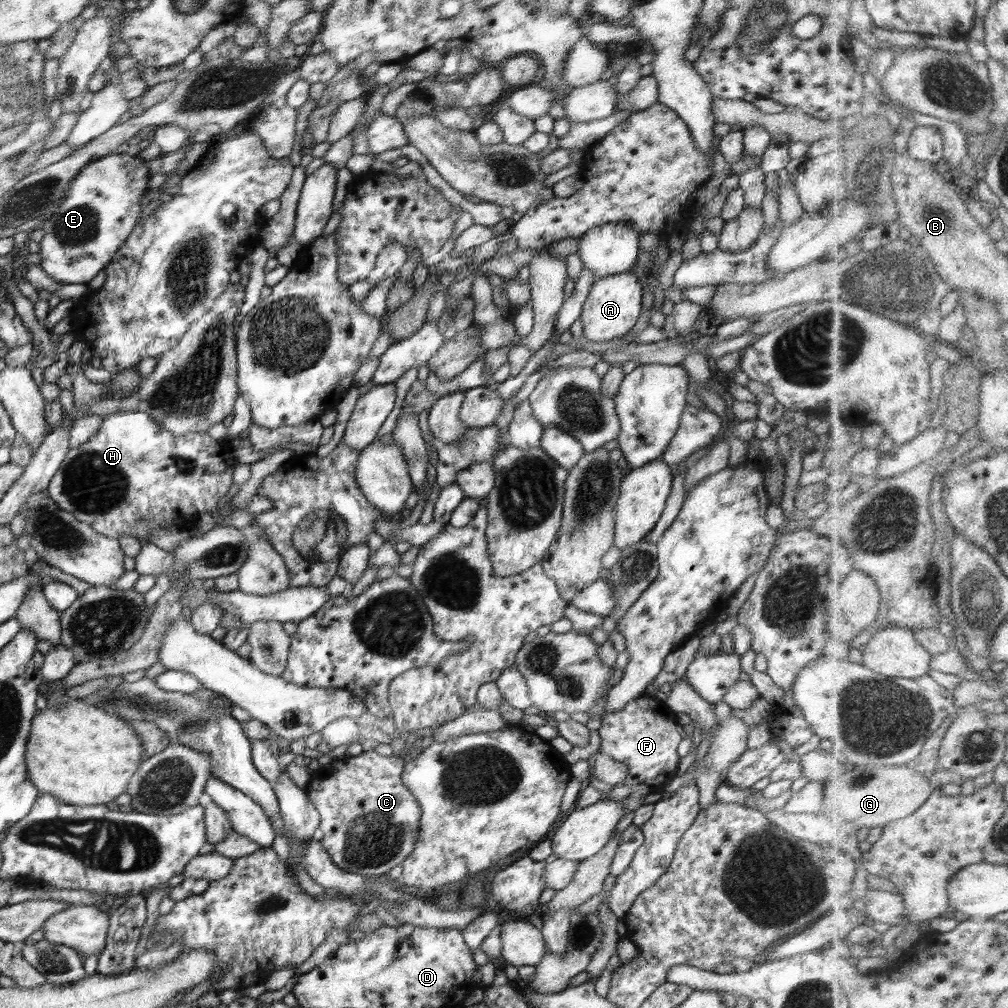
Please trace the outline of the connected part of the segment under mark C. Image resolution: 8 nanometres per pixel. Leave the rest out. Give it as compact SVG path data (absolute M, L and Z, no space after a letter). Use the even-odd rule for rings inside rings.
M370 749L369 751L363 751L356 756L344 756L340 753L336 753L333 761L327 765L320 766L314 772L311 773L309 783L305 789L308 793L309 799L312 804L318 809L320 815L319 828L323 832L323 839L320 840L324 850L330 855L332 862L337 864L342 870L351 872L354 874L360 874L364 877L387 877L388 872L394 868L397 864L400 864L407 856L412 854L418 835L420 832L420 819L421 808L416 800L416 797L408 790L407 786L404 786L401 776L405 760L402 756L382 756L378 752Z

